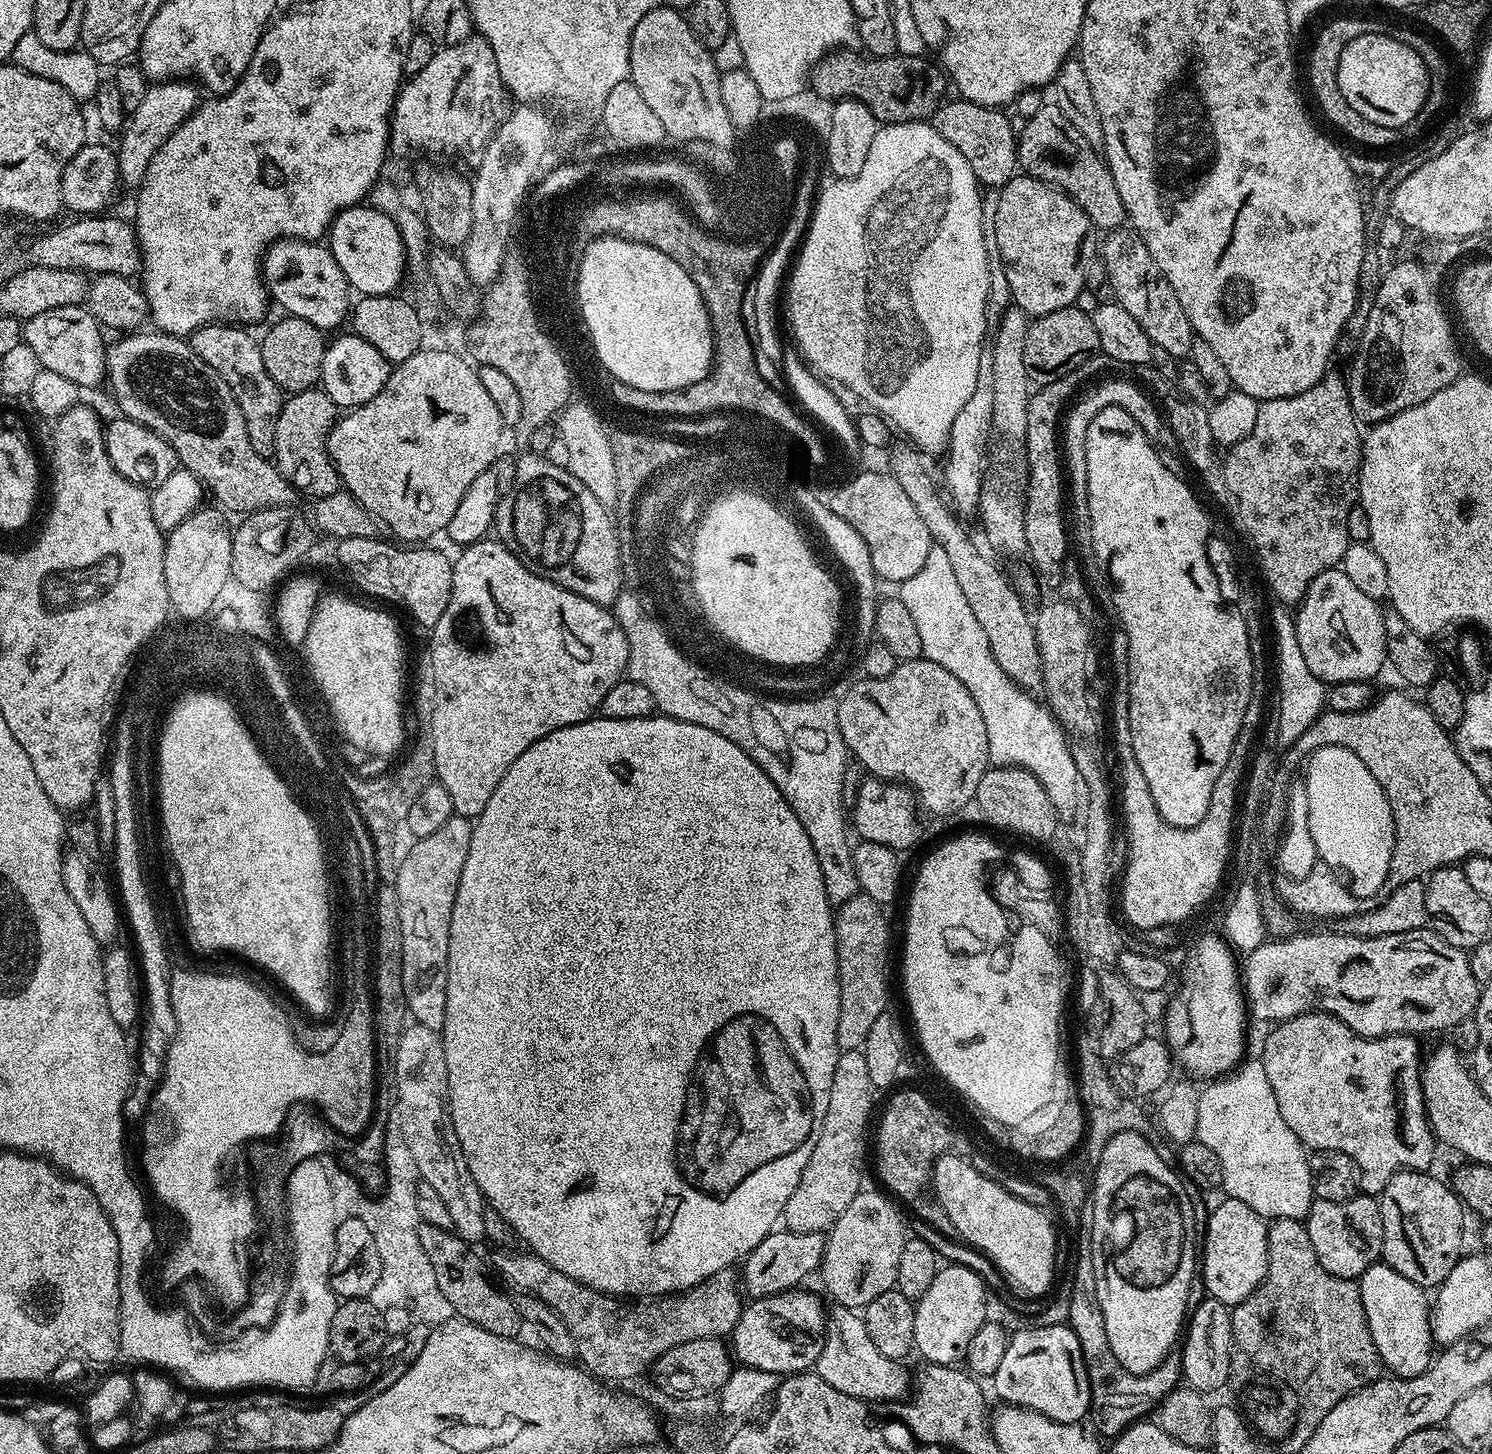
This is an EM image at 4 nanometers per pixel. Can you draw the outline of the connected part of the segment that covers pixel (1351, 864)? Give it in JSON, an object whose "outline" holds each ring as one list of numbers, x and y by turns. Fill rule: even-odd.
{"outline":[[1346,746,1315,748,1306,761,1307,768,1302,781,1309,796,1310,835,1317,857,1348,875,1347,887,1359,900,1379,897,1396,845,1396,823,1387,794,1378,778,1366,770,1366,762]]}

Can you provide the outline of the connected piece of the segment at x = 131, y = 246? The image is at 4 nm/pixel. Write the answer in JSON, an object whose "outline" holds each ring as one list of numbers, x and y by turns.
{"outline":[[84,214,69,224,44,232,32,240,31,263,38,268,74,270,85,274,118,274,135,277,141,271,142,257,136,229,131,223,109,214]]}

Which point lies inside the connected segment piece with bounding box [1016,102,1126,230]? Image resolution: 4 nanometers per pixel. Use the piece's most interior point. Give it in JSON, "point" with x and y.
{"point":[1049,149]}

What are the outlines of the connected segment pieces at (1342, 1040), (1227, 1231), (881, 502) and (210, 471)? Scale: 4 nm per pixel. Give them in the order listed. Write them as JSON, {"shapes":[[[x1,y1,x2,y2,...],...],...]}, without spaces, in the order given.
{"shapes":[[[1307,1012,1301,1016,1295,1016,1289,1020,1279,1021,1276,1028,1264,1040,1264,1053,1259,1053,1258,1058,1262,1066,1266,1066,1266,1078,1274,1090,1274,1098,1278,1098,1278,1110,1282,1110,1282,1118,1286,1126,1294,1130,1296,1137,1305,1149,1317,1152,1341,1152,1351,1158,1356,1164,1358,1173,1358,1188,1363,1195,1379,1197,1381,1190,1390,1182,1393,1172,1401,1170,1428,1170,1431,1169,1432,1159,1436,1156,1438,1141,1428,1124,1428,1118,1424,1114,1424,1091,1420,1085,1420,1073,1422,1071,1422,1052,1420,1056,1420,1040,1414,1036,1363,1036,1350,1026,1346,1026,1328,1012]],[[1224,1198,1217,1209,1209,1211,1208,1229,1202,1232,1202,1280,1209,1297,1223,1304,1240,1304,1264,1280,1268,1269,1268,1224,1246,1202]],[[862,476,855,483,847,483,846,489,833,501,833,508,855,524,870,550,873,569,881,581,889,580,892,586,898,586,902,581,914,578,933,555,934,543,925,523,893,476,889,479]],[[137,330,131,334,124,334,119,337,120,340,116,345,107,349,107,356,104,359,107,368,106,384,112,387,112,396,116,399,116,404,120,407,119,415,121,417,138,422,142,426,146,426,150,430,154,430,166,442,170,442,170,446,174,450,179,467,185,468,190,474,194,474,203,484,203,487,210,493,217,505,221,509,227,510,229,513,240,512,239,514,247,514,249,512,261,512,264,508,287,508,295,505,298,500,298,493,292,484,281,474,280,469,276,467,271,459,265,458,258,454,258,450,254,450,254,446,250,446,250,434,246,434,246,418,242,418,242,410,238,406,238,402,234,398,234,394,230,390,230,386,226,386,226,382,218,375,210,366,206,366,206,362,202,362,202,358,198,354,194,354,191,343,187,339,170,336,167,332,159,330]]]}

